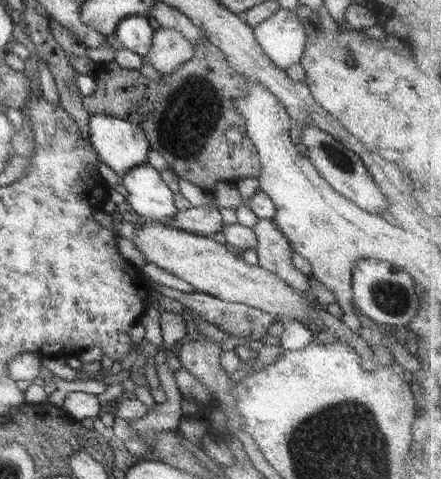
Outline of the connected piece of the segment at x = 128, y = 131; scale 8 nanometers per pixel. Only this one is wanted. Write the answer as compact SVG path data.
M96 114L89 119L89 129L99 159L121 177L134 166L147 162L152 146L142 126L112 115Z

